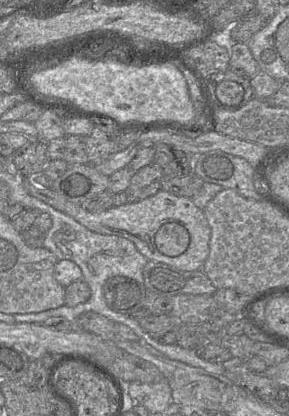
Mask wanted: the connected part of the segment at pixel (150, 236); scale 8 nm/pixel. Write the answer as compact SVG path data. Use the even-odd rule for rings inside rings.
M24 178L23 185L30 195L72 217L90 231L123 237L131 241L149 261L169 265L181 271L202 270L209 255L211 229L204 215L191 200L164 190L145 199L112 206L102 212L90 212L52 189L36 186Z

